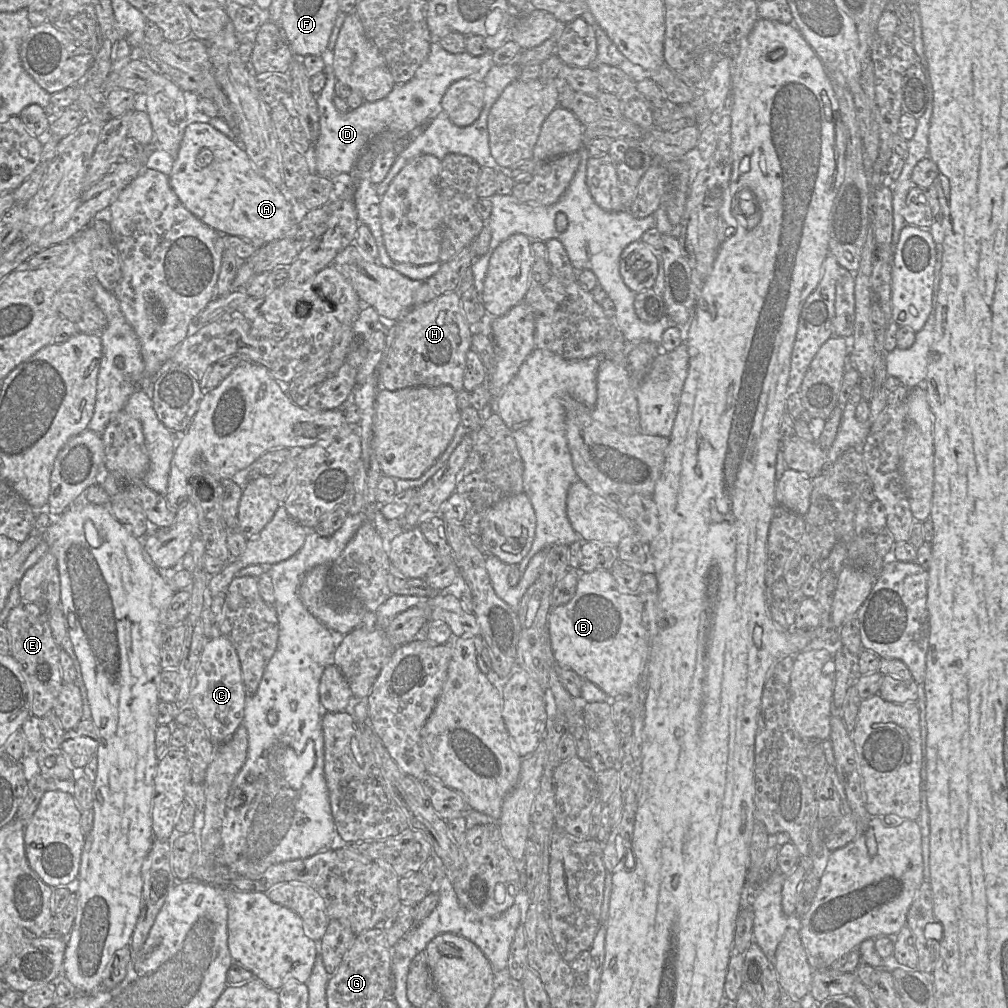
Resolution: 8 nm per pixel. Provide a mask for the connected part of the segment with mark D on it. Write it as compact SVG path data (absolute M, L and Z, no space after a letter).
M341 11L338 12L328 47L321 56L325 65L326 83L316 98L320 117L320 134L314 147L315 173L329 179L340 174L350 174L368 143L377 135L381 133L408 134L417 126L427 125L442 111L442 97L453 82L463 78L483 82L494 65L492 52L487 51L481 56L473 56L466 51L453 54L443 49L437 40L433 40L426 60L416 70L412 79L406 83L395 84L390 93L381 100L364 101L358 108L341 113L333 102L337 81L333 69L333 57L338 34L346 15Z

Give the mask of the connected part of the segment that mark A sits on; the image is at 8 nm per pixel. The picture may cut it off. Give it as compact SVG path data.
M209 123L187 126L169 181L185 208L220 234L265 245L285 237L297 225L284 189L273 186L242 148Z

